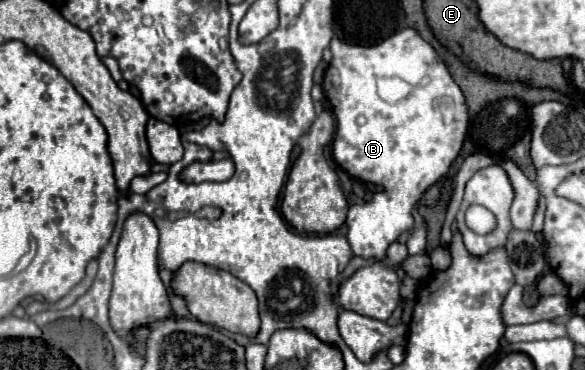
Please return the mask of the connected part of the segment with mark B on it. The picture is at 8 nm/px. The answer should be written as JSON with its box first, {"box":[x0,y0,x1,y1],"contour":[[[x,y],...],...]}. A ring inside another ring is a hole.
{"box":[324,28,468,260],"contour":[[[404,28],[374,46],[350,44],[334,36],[330,50],[334,54],[326,70],[328,80],[324,82],[324,90],[336,116],[332,156],[354,178],[382,186],[382,192],[376,192],[370,202],[350,206],[345,221],[348,226],[346,238],[356,256],[364,260],[384,260],[388,244],[404,230],[414,228],[412,208],[418,204],[422,194],[448,172],[450,164],[458,156],[468,132],[468,106],[462,90],[452,80],[436,50],[412,28]]]}

